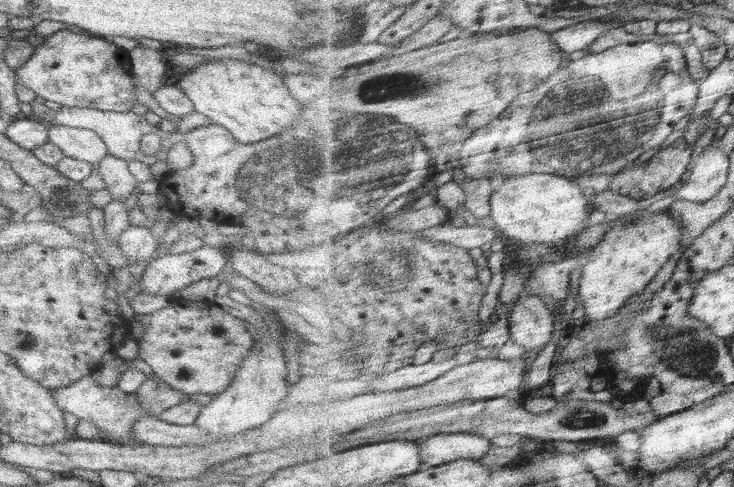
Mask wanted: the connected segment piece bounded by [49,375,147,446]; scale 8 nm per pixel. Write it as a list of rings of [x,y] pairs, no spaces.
[[[91,375],[83,376],[70,386],[49,391],[56,406],[60,407],[66,414],[70,413],[81,420],[92,422],[98,430],[108,434],[110,436],[108,440],[115,444],[125,444],[126,446],[134,444],[131,435],[132,427],[137,420],[147,415],[146,409],[141,406],[134,393],[128,394],[117,387],[98,385]]]

